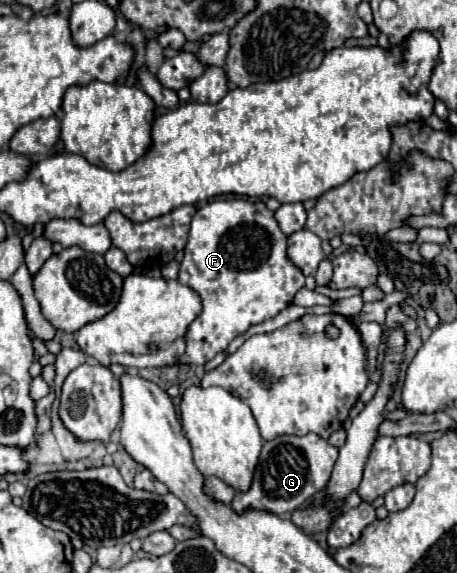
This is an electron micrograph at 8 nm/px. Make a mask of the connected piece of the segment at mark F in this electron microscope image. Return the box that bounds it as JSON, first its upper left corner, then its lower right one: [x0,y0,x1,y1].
[179,200,305,364]

